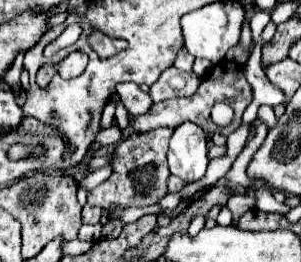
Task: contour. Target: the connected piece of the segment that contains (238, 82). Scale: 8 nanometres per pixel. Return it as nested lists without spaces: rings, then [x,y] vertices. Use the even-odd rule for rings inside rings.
[[[216,63],[216,65],[212,67],[212,71],[210,71],[210,79],[204,77],[204,81],[202,81],[200,89],[196,91],[196,95],[192,95],[192,97],[174,97],[174,99],[168,99],[168,101],[154,103],[154,105],[148,109],[148,113],[144,113],[144,115],[140,115],[140,117],[128,115],[128,119],[130,119],[130,127],[132,127],[134,131],[138,131],[138,133],[152,131],[152,129],[158,129],[158,127],[172,127],[172,129],[174,129],[176,125],[184,123],[184,121],[192,121],[192,123],[200,125],[200,127],[206,131],[208,137],[212,137],[214,133],[220,133],[220,135],[228,137],[232,131],[238,129],[240,119],[242,119],[242,113],[244,113],[244,109],[246,109],[250,103],[252,103],[252,87],[250,87],[250,83],[248,83],[246,77],[244,77],[242,67],[236,67],[236,63]],[[218,101],[224,101],[224,103],[232,105],[232,109],[234,109],[234,121],[232,121],[228,127],[224,127],[224,129],[216,127],[216,125],[212,123],[212,119],[210,119],[212,105],[218,103]]]

